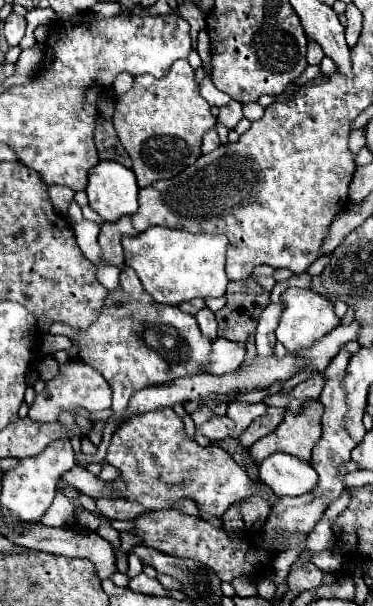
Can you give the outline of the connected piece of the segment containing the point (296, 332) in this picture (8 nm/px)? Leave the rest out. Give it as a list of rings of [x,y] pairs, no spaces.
[[[289,287],[281,295],[281,301],[283,301],[285,309],[283,309],[283,315],[281,315],[281,321],[279,321],[275,335],[277,335],[277,341],[285,345],[287,351],[297,351],[297,349],[309,347],[339,325],[339,319],[333,313],[333,305],[325,297],[321,297],[319,293],[313,293],[309,289]]]

